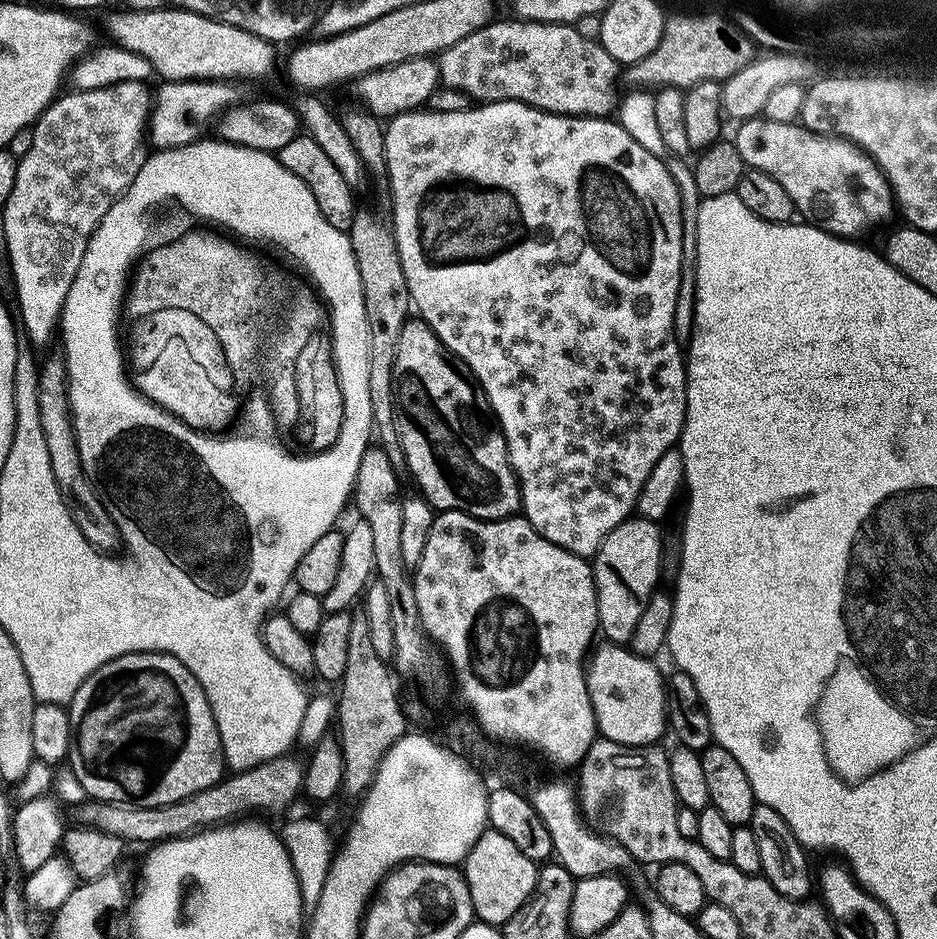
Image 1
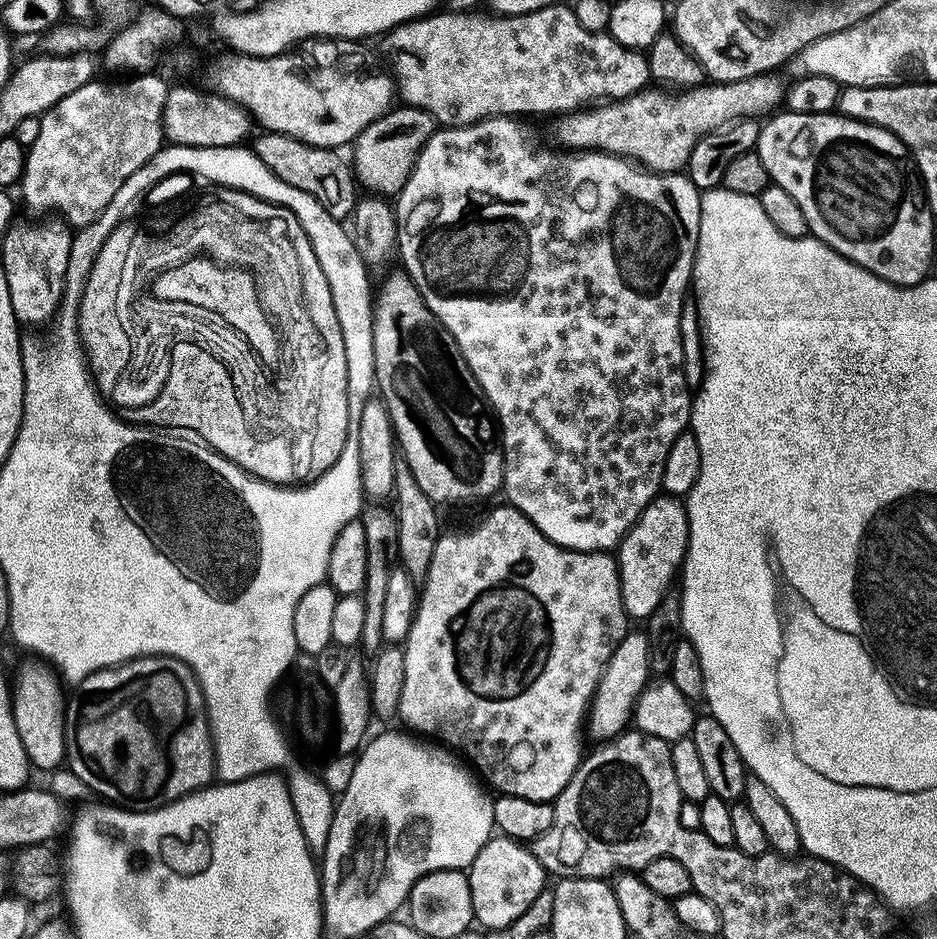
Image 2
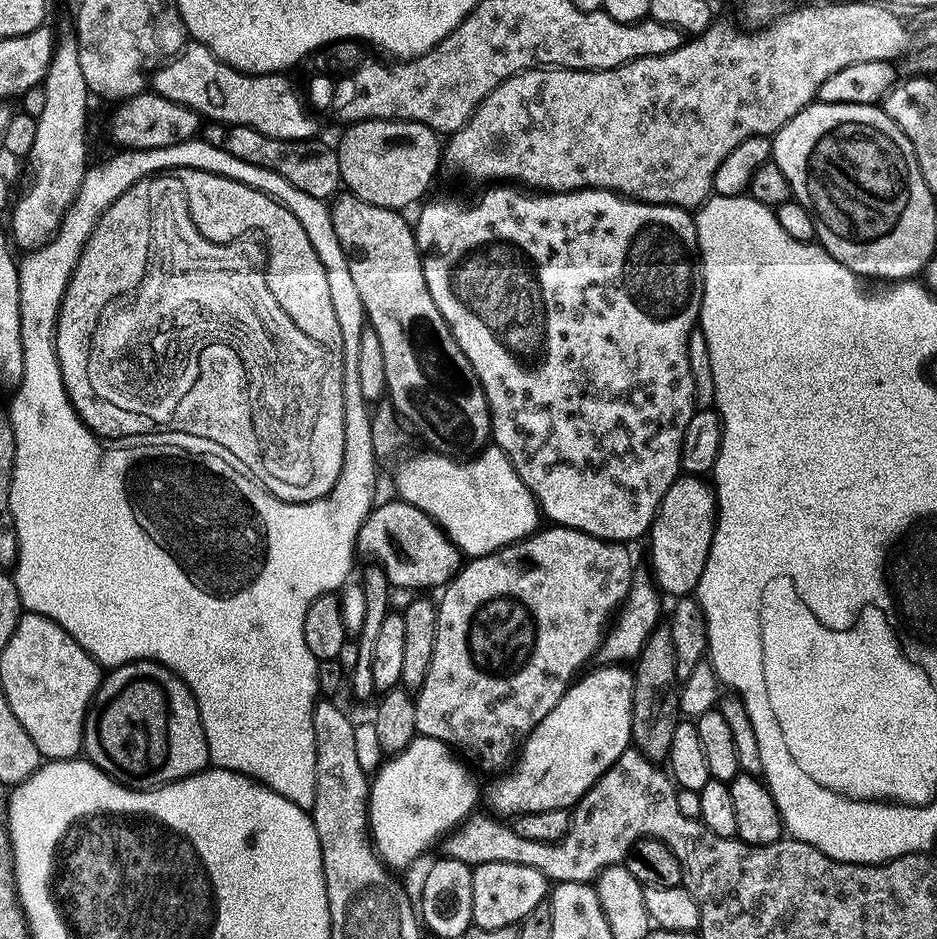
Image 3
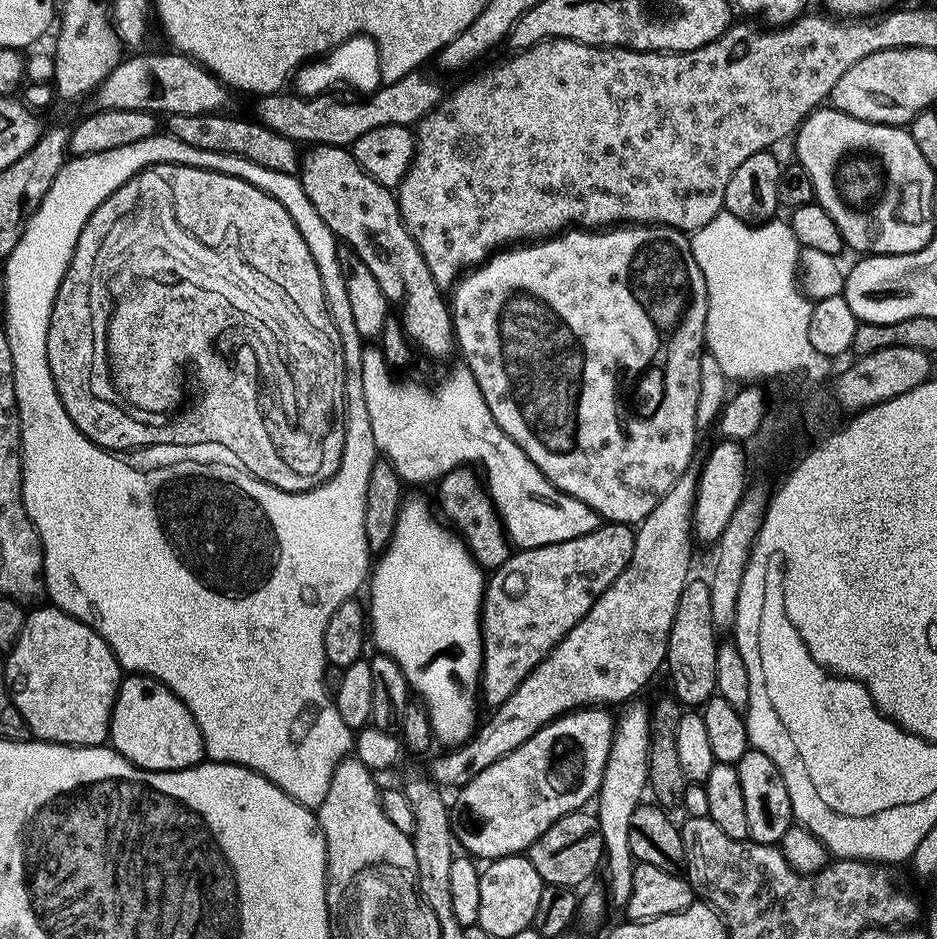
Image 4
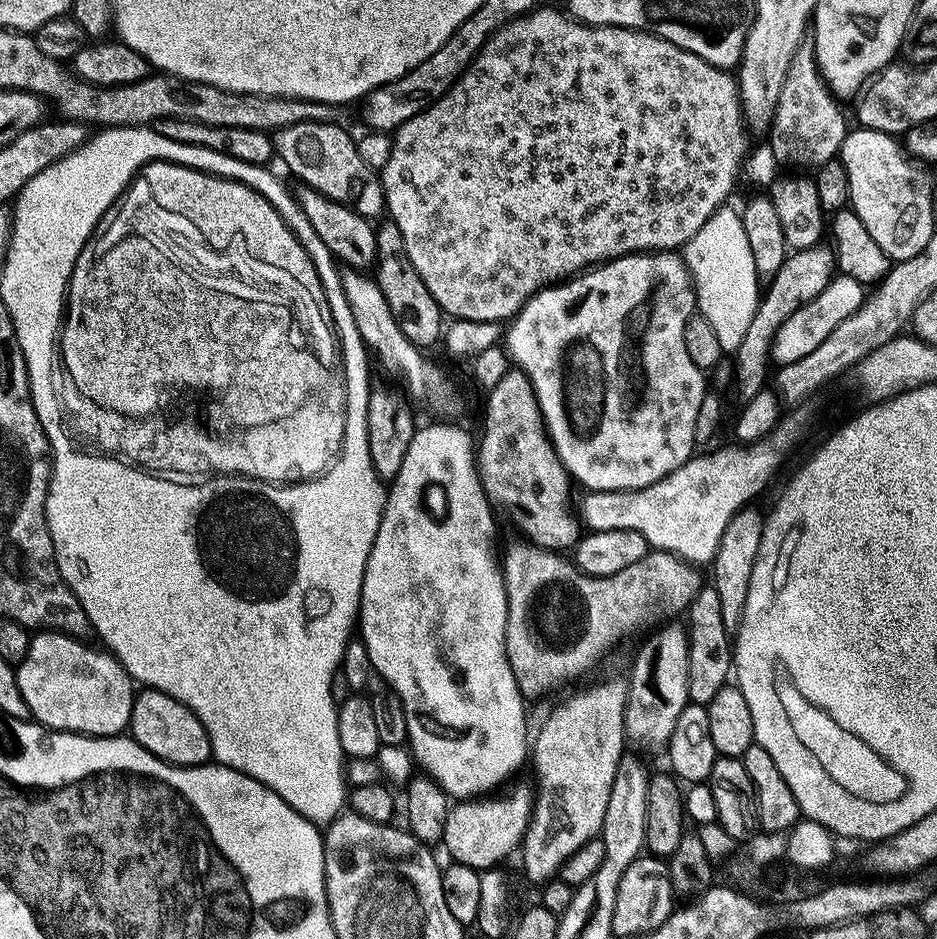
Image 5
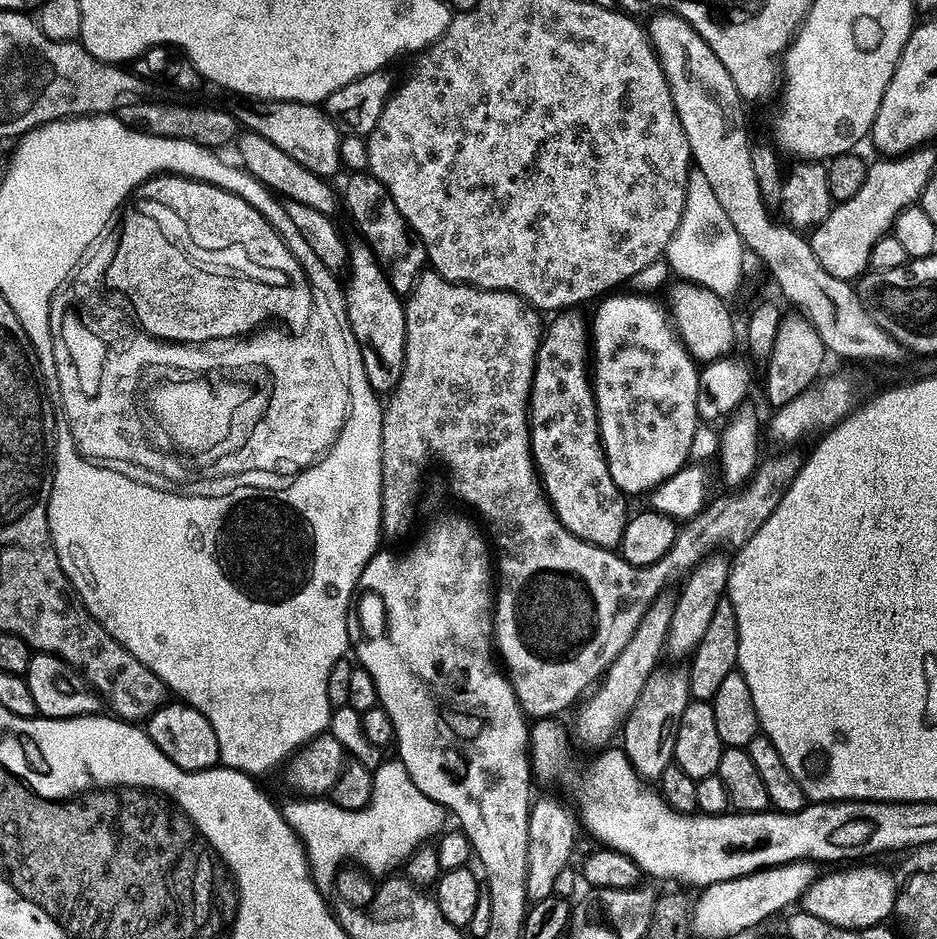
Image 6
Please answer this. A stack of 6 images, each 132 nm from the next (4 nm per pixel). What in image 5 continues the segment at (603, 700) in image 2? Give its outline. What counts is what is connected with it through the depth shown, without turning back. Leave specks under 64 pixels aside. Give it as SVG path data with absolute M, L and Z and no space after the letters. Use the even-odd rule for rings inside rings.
M517 783L515 785L517 788L514 789L509 796L500 794L495 798L465 800L457 803L455 807L451 809L451 812L446 818L442 848L452 855L451 859L455 861L455 863L461 864L462 866L470 866L475 872L483 874L500 866L500 863L502 863L507 856L512 856L515 852L517 855L517 853L521 851L525 836L528 832L528 824L532 818L534 792L531 787L528 789L526 785L519 784L520 783Z

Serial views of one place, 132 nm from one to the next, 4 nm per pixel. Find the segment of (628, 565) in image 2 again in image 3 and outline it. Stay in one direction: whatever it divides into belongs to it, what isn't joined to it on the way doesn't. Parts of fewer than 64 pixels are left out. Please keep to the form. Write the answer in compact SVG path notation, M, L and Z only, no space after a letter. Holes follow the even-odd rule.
M681 475L680 479L674 482L674 486L670 486L666 498L662 498L662 506L650 529L650 541L652 540L652 572L656 575L654 584L665 597L668 595L672 596L671 598L688 598L699 589L706 562L710 558L717 515L718 505L713 485L699 476Z

